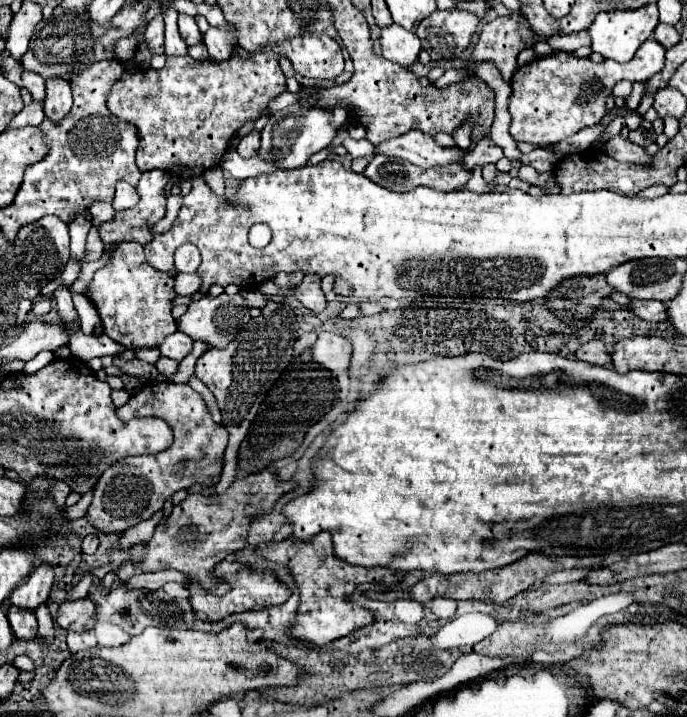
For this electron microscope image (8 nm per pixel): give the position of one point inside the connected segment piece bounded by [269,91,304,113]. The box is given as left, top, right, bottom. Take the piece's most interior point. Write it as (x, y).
(285, 99)

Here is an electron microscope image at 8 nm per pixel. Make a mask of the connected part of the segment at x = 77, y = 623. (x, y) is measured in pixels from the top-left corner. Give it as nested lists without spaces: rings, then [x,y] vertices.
[[[85,597],[79,601],[69,601],[63,603],[61,611],[57,613],[55,621],[57,625],[61,625],[63,629],[71,629],[71,631],[87,631],[89,629],[89,621],[93,621],[97,615],[97,607],[95,603]]]

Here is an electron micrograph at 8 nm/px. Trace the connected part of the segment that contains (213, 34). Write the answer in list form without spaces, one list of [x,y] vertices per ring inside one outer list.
[[[211,27],[205,37],[203,37],[207,49],[209,49],[209,57],[213,61],[227,61],[233,57],[235,51],[235,41],[231,39],[229,31],[225,27]]]

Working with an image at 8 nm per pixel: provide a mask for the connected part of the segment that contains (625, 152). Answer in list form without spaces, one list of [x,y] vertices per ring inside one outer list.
[[[621,135],[611,137],[605,145],[603,145],[605,153],[611,155],[617,161],[625,161],[625,163],[633,163],[633,165],[643,165],[643,167],[651,167],[653,165],[653,157],[645,151],[645,147],[639,147],[635,143],[631,143],[629,139],[623,139]]]

